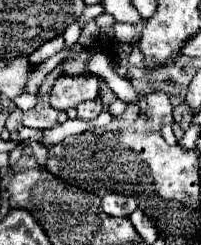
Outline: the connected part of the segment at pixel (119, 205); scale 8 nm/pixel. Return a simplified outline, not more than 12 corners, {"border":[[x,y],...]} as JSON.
{"border":[[108,193],[102,209],[112,217],[128,217],[136,209],[132,197]]}

